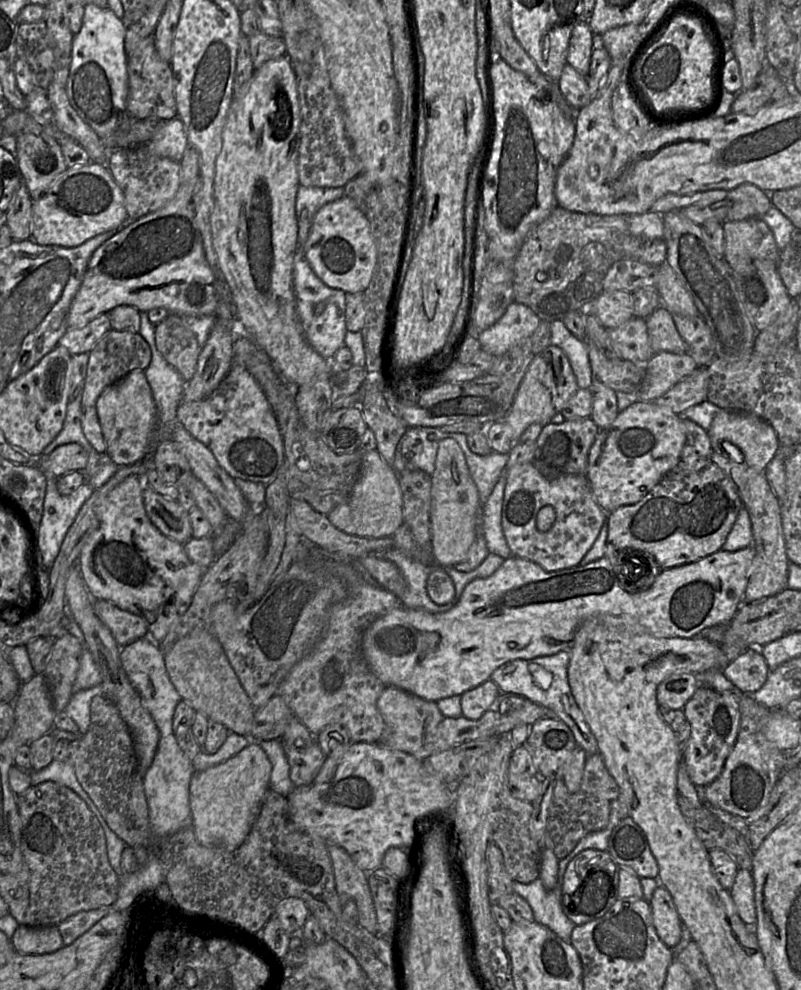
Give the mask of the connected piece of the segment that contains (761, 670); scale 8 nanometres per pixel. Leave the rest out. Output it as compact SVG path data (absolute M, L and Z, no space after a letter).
M750 649L726 665L722 672L738 692L753 693L765 684L770 670L761 650Z

